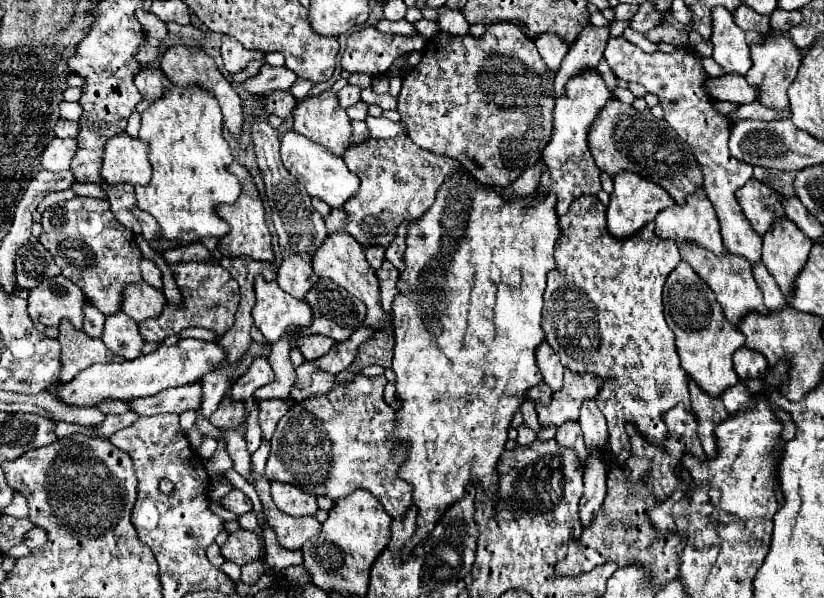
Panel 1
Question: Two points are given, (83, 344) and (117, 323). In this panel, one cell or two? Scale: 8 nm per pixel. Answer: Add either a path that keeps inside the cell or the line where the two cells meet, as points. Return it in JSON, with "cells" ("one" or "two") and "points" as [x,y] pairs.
{"cells":"two","points":[[100,339],[103,343],[105,343],[107,349],[111,351],[111,353],[114,353],[118,356],[123,356],[124,360]]}

